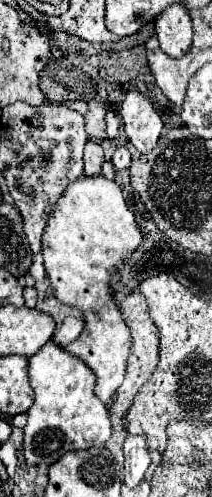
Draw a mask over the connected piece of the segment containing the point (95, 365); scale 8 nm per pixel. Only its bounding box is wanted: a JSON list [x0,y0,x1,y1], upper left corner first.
[43,176,143,402]

